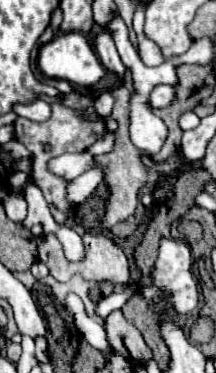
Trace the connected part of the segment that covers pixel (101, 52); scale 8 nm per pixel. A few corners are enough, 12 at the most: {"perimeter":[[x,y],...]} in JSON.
{"perimeter":[[99,25],[97,55],[107,71],[123,79],[127,67],[121,63],[111,35]]}

